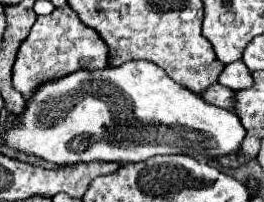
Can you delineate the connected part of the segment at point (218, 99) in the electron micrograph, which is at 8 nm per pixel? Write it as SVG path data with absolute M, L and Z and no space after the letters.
M215 83L211 85L207 91L201 93L201 97L211 103L211 105L217 105L217 107L223 107L223 109L231 109L231 105L235 105L235 91Z

